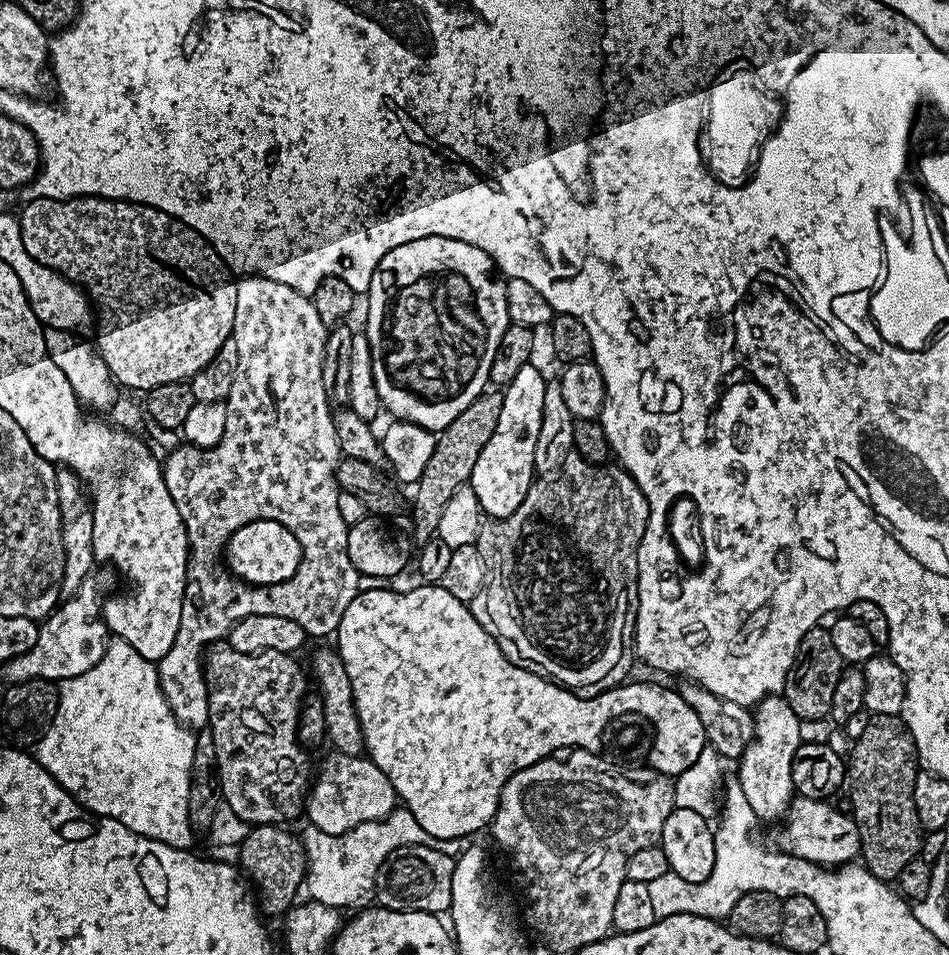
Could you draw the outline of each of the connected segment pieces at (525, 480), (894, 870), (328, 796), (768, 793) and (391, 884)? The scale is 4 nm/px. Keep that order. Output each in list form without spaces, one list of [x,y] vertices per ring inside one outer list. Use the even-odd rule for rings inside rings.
[[[527,364],[518,370],[518,375],[514,377],[514,382],[510,382],[503,389],[504,401],[502,402],[502,414],[498,417],[498,427],[494,430],[490,442],[482,449],[482,454],[478,454],[478,462],[482,466],[482,476],[484,472],[484,488],[482,487],[482,499],[480,508],[485,517],[493,520],[501,520],[518,506],[522,506],[522,498],[526,498],[526,490],[530,490],[534,479],[536,467],[534,466],[534,446],[538,446],[538,430],[542,430],[542,402],[546,398],[546,381],[534,370],[533,366]]]
[[[869,715],[862,738],[846,756],[846,793],[852,799],[850,815],[858,826],[860,855],[865,868],[879,880],[895,881],[906,862],[920,855],[922,829],[914,806],[918,757],[914,738],[900,716]]]
[[[329,751],[324,765],[319,765],[306,801],[306,820],[326,834],[349,832],[360,824],[384,820],[398,806],[398,797],[390,778],[374,766],[371,758]]]
[[[780,694],[767,696],[755,705],[754,719],[755,733],[748,743],[748,749],[738,761],[738,783],[742,786],[742,794],[746,794],[748,808],[755,814],[757,821],[779,821],[787,813],[788,806],[794,799],[792,763],[794,754],[802,743],[802,721],[796,717],[794,710],[790,710],[790,706]]]
[[[428,845],[402,846],[382,862],[376,879],[375,903],[397,914],[444,914],[452,907],[455,859]]]

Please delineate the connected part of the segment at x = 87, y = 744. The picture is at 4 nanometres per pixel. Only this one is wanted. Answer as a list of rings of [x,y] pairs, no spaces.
[[[112,638],[109,639],[108,648],[104,652],[102,662],[98,662],[98,666],[90,666],[90,670],[86,670],[86,674],[78,674],[74,678],[63,681],[59,685],[59,690],[60,701],[58,710],[54,714],[54,722],[50,722],[46,734],[34,748],[34,755],[39,764],[89,812],[97,816],[114,818],[118,822],[122,822],[122,826],[134,830],[134,834],[139,836],[145,836],[151,840],[161,840],[167,844],[173,844],[176,848],[191,849],[194,826],[188,817],[188,799],[190,798],[190,770],[194,762],[196,732],[184,724],[178,723],[174,718],[174,714],[162,694],[162,686],[158,682],[156,673],[156,664],[142,658],[142,654],[138,654],[138,650],[134,650],[134,646],[130,646],[130,642]]]

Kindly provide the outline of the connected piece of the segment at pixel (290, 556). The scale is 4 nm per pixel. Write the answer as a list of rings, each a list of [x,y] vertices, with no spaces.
[[[255,520],[242,526],[226,545],[226,567],[237,580],[246,584],[267,586],[294,578],[304,551],[295,531],[289,525],[273,520]]]

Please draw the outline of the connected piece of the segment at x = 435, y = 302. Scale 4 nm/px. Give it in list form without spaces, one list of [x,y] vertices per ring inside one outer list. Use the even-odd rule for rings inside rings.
[[[418,238],[414,242],[394,246],[394,250],[390,250],[390,254],[386,254],[382,262],[378,262],[378,270],[374,270],[374,278],[366,293],[368,317],[364,320],[362,334],[370,342],[370,354],[374,362],[374,384],[378,386],[378,398],[383,411],[389,412],[389,417],[417,424],[439,434],[446,426],[450,426],[450,422],[454,422],[454,418],[458,418],[458,414],[462,414],[462,410],[466,410],[466,406],[470,406],[470,402],[474,402],[474,398],[478,398],[486,391],[489,387],[490,362],[494,362],[498,342],[502,342],[502,334],[509,326],[504,285],[501,273],[490,254],[486,254],[486,250],[478,250],[478,246],[470,246],[454,238]]]

